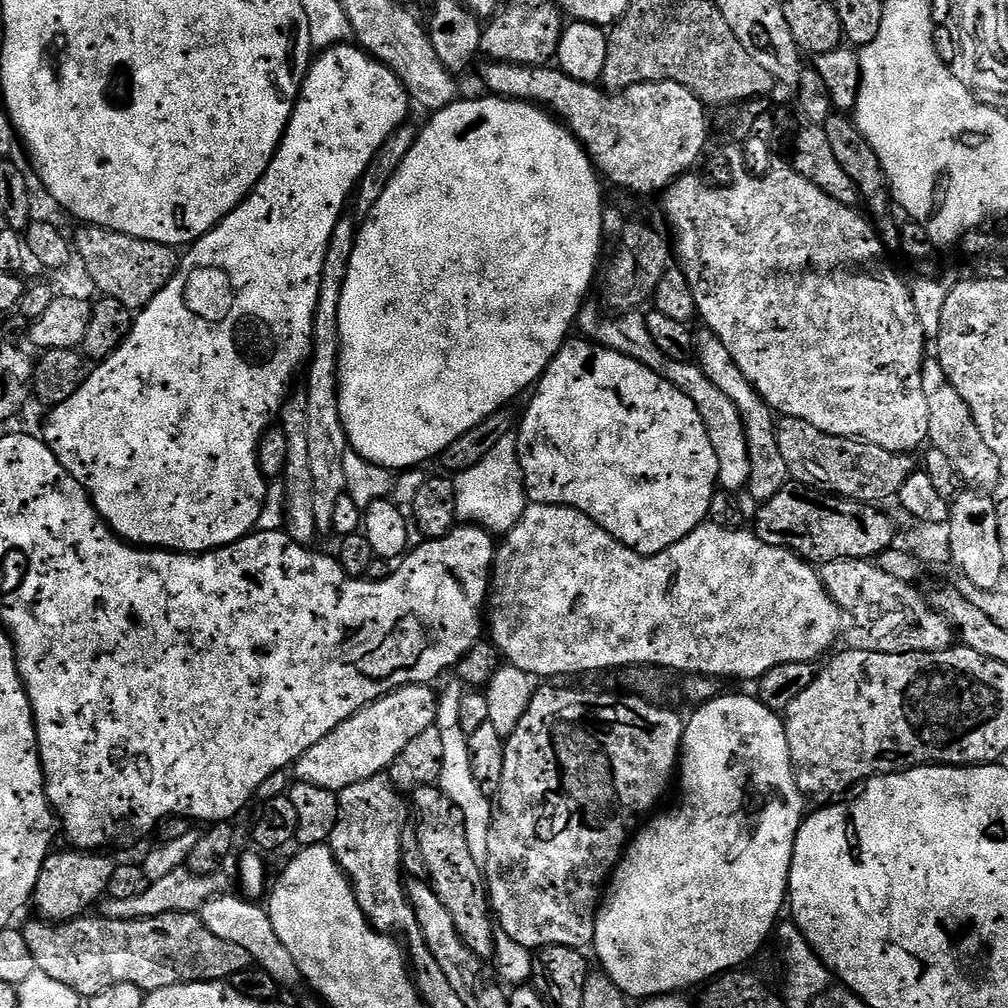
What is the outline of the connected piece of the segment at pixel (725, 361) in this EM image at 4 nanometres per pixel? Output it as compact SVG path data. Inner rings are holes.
M701 327L699 331L695 333L695 363L702 370L702 374L706 378L710 378L710 382L714 382L714 386L718 386L718 390L722 390L722 394L726 394L726 398L730 398L730 402L734 402L734 410L738 410L738 414L742 418L750 454L750 478L746 496L756 500L757 505L762 505L770 498L774 498L774 494L778 494L778 490L782 490L790 482L786 462L778 450L776 441L777 413L773 412L771 406L760 397L756 387L746 378L746 374L742 374L742 370L738 370L734 358L730 358L730 350L726 350L726 346L722 346L722 338L715 336L706 327Z

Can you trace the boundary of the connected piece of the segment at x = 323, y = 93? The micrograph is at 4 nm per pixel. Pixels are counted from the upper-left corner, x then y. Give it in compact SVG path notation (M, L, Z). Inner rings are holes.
M345 42L321 51L309 63L290 122L280 139L280 145L276 147L266 174L262 174L257 182L256 189L221 224L191 245L185 251L188 252L185 256L183 253L168 285L145 308L139 309L138 315L132 321L130 334L120 343L118 350L114 350L108 359L99 361L89 371L78 394L66 398L66 402L47 413L48 421L44 424L42 438L48 443L58 462L62 462L70 475L87 490L100 517L120 539L141 548L199 554L225 548L255 529L269 485L264 477L257 449L265 432L273 427L274 421L279 417L280 409L284 407L284 401L288 399L293 387L292 379L299 372L301 375L312 355L314 314L318 306L318 290L322 286L322 266L326 262L328 243L334 234L334 226L338 226L340 217L345 215L360 180L374 161L378 150L409 119L408 108L410 109L410 97L402 82L382 61L376 60L363 48L355 43Z

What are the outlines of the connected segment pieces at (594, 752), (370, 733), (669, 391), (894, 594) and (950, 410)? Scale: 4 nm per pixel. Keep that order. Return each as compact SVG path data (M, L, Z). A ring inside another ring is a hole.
M548 682L537 687L522 722L514 730L514 734L506 737L504 742L504 765L502 766L502 782L498 789L500 804L495 809L488 839L488 860L482 866L488 882L488 895L492 902L492 910L498 921L498 928L504 932L513 944L521 944L531 950L566 946L567 948L587 949L596 939L596 914L600 911L602 893L609 883L610 877L620 863L626 845L645 823L646 817L653 811L652 807L664 796L668 787L673 787L674 777L680 762L680 743L684 741L685 721L680 720L676 712L668 708L659 708L656 702L649 702L636 694L628 696L611 696L608 692L579 692L576 688L555 688L555 683Z
M407 684L358 710L297 758L295 779L339 794L354 782L366 782L366 778L387 773L387 768L403 757L406 745L422 730L435 725L438 692L434 689L426 684Z
M587 338L569 339L558 350L556 357L550 362L548 369L540 375L539 380L534 385L534 391L531 393L532 401L528 404L528 409L524 412L524 417L519 417L518 431L515 433L516 445L518 446L518 458L522 466L522 474L524 475L524 490L528 493L528 499L534 504L563 504L565 508L577 508L582 514L586 514L598 526L602 526L602 530L606 530L620 544L625 544L628 548L633 548L640 556L656 556L660 552L665 552L670 546L674 546L678 541L686 539L688 535L694 531L698 525L708 520L708 511L710 510L710 498L714 498L714 494L718 491L718 454L714 454L714 446L710 446L710 434L706 430L706 426L702 422L702 418L698 414L698 410L694 406L694 402L690 402L690 398L682 390L678 390L670 382L666 382L654 370L650 370L642 362L638 362L634 358L630 358L621 352L615 352L609 348L602 347L601 344L595 343Z
M842 558L826 562L818 568L820 580L830 598L856 625L847 629L848 644L867 652L941 652L953 647L954 629L946 617L933 608L929 597L923 596L916 586L886 574L879 563L872 560Z
M925 359L922 370L922 394L926 394L926 410L930 410L930 430L928 440L931 447L942 450L946 458L950 458L954 470L958 470L961 481L972 488L996 488L1002 483L998 458L994 458L994 450L986 446L986 438L978 430L978 422L974 422L974 414L970 414L970 406L954 390L950 378L946 378L946 370L942 370L939 360Z

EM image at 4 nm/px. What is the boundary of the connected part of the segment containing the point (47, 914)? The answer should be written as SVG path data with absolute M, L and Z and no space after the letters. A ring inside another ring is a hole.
M100 850L53 851L46 858L38 874L36 889L32 892L31 903L41 917L48 922L76 920L79 916L89 915L105 899L110 878L114 874L117 861Z

